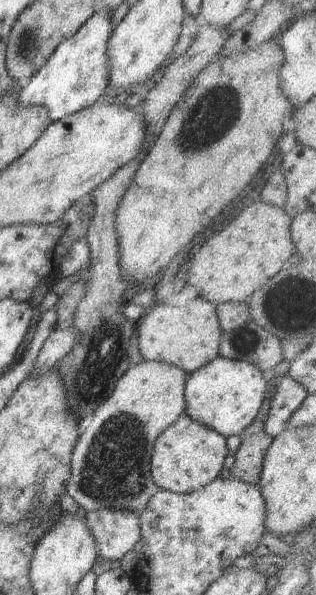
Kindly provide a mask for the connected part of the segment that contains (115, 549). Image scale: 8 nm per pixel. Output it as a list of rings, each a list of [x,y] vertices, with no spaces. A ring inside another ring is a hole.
[[[100,508],[86,513],[86,524],[96,540],[98,557],[119,560],[140,540],[140,516],[132,510]]]

